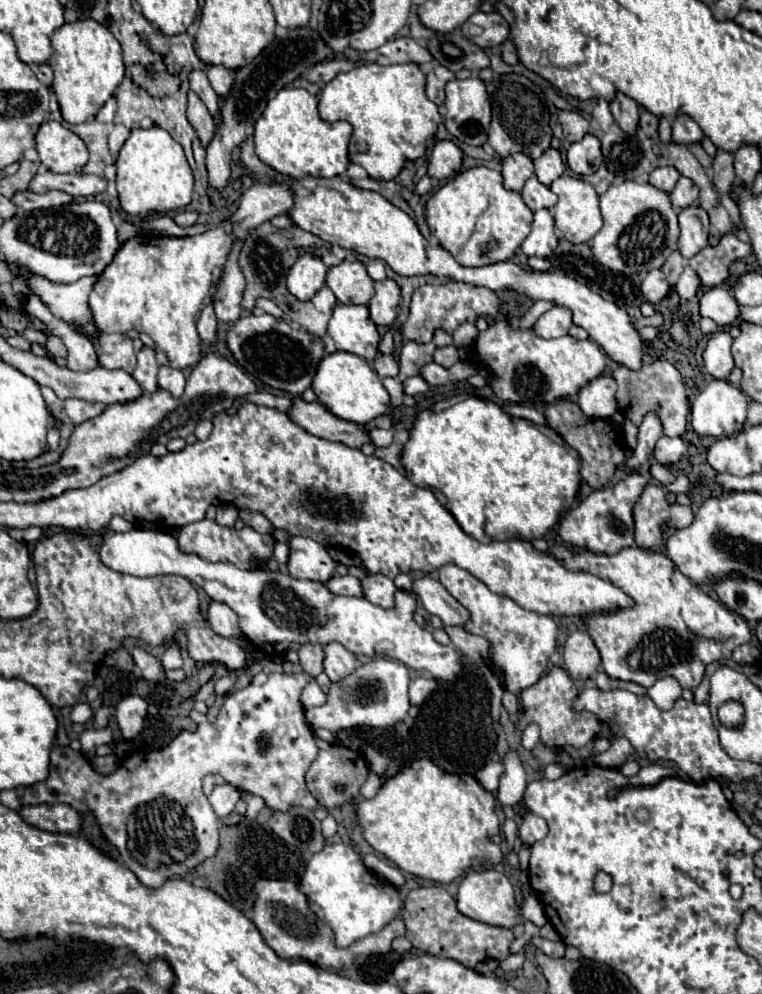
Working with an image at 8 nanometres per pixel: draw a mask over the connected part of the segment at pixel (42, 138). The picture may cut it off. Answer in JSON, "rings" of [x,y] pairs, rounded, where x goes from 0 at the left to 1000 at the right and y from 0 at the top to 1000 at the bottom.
{"rings":[[[60,123],[52,127],[47,135],[47,151],[52,155],[52,163],[73,175],[105,173],[115,163],[110,141],[79,123]]]}

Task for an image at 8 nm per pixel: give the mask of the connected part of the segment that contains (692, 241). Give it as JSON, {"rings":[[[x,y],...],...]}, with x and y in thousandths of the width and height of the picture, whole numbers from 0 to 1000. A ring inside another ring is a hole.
{"rings":[[[903,207],[890,213],[890,223],[892,223],[892,241],[890,249],[898,260],[908,260],[913,254],[929,247],[932,235],[921,227],[921,223],[932,223],[927,211],[919,207]]]}

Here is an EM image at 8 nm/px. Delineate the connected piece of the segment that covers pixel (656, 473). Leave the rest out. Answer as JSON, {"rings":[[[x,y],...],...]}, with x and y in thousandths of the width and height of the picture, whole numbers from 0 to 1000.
{"rings":[[[858,465],[858,467],[853,469],[853,477],[856,477],[858,483],[869,485],[869,489],[877,489],[877,487],[882,487],[882,485],[887,483],[887,479],[879,475],[879,471],[874,471],[874,469],[864,467],[864,465]]]}

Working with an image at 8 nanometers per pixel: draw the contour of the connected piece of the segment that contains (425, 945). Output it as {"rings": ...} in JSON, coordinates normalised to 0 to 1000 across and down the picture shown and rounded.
{"rings":[[[577,891],[538,895],[530,905],[528,926],[533,932],[533,944],[543,954],[570,962],[601,966],[614,974],[622,974],[625,968],[633,968],[635,964],[664,964],[669,960],[667,952],[675,946],[675,940],[667,934],[625,928],[604,920],[598,913],[598,905]]]}

